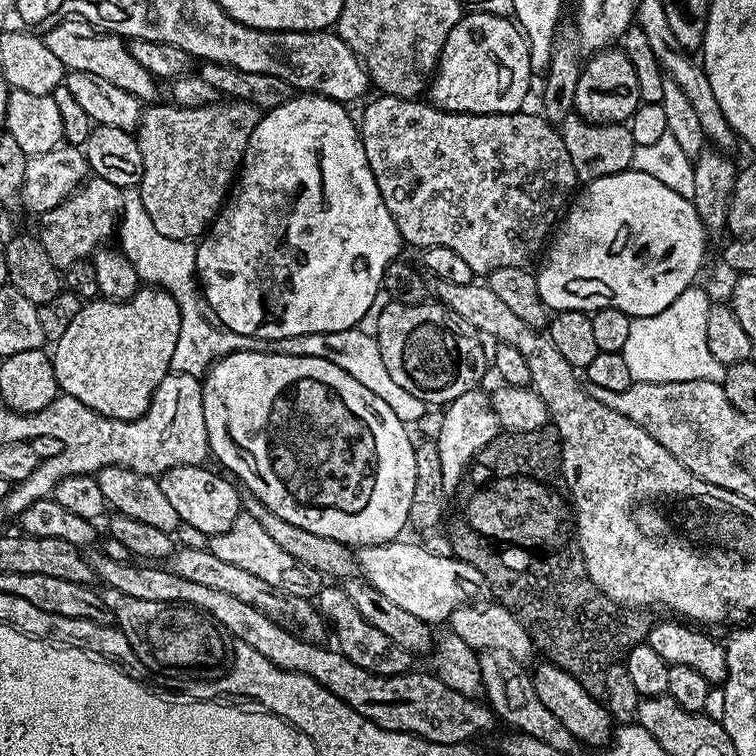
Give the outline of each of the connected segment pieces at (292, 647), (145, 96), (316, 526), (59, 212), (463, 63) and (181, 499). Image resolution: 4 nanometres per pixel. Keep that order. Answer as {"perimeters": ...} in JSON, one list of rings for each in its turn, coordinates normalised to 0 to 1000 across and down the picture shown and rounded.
{"perimeters":[[[[136,728],[122,729],[115,731],[116,747],[138,778],[161,780],[161,786],[172,786],[172,791],[188,791],[188,796],[235,796],[267,806],[272,813],[282,815],[291,824],[291,829],[308,848],[336,854],[336,860],[341,860],[347,870],[362,876],[362,881],[415,897],[415,902],[431,907],[437,918],[452,923],[458,934],[474,939],[479,950],[489,950],[499,964],[509,968],[544,968],[554,978],[581,984],[611,984],[624,981],[628,974],[648,967],[659,958],[644,930],[608,918],[606,913],[590,907],[590,902],[575,892],[565,894],[554,886],[536,889],[532,894],[489,892],[479,886],[479,881],[468,881],[468,876],[463,876],[443,856],[427,857],[427,851],[398,844],[374,824],[331,802],[331,796],[319,796],[306,786],[258,770],[246,770],[246,765],[235,765],[235,759],[220,749],[202,749],[196,743],[151,743],[151,738],[142,735]]],[[[85,24],[69,33],[57,44],[61,61],[82,82],[90,95],[112,95],[124,98],[128,103],[140,103],[140,108],[167,119],[167,124],[177,124],[187,135],[201,135],[208,131],[206,115],[209,107],[172,71],[165,49],[155,48],[152,42],[139,42],[118,29]]],[[[307,466],[302,471],[295,471],[292,476],[286,478],[267,499],[270,515],[267,516],[267,542],[272,542],[272,574],[275,575],[276,599],[292,614],[290,618],[298,626],[306,627],[313,636],[319,635],[327,649],[335,651],[347,665],[362,680],[368,680],[368,685],[374,685],[378,690],[384,690],[388,696],[399,696],[399,701],[410,701],[410,706],[422,706],[425,712],[442,712],[442,717],[452,717],[462,722],[480,722],[484,720],[516,720],[525,713],[524,709],[529,702],[541,697],[540,681],[542,680],[542,664],[546,663],[548,638],[549,638],[549,598],[548,583],[540,578],[536,557],[526,553],[526,548],[521,548],[521,542],[516,542],[516,537],[511,537],[511,532],[505,532],[505,526],[500,526],[500,521],[495,521],[491,516],[484,516],[484,511],[479,511],[479,505],[472,505],[470,500],[463,500],[463,495],[458,495],[458,489],[451,489],[448,484],[442,484],[442,479],[431,479],[431,474],[394,474],[384,468],[347,468],[345,466]]],[[[123,231],[79,271],[52,287],[50,313],[71,352],[83,357],[98,347],[120,340],[142,319],[138,316],[147,307],[149,311],[155,306],[159,282],[163,279],[161,250],[132,233]]],[[[619,16],[610,20],[590,61],[582,73],[582,82],[569,112],[569,132],[587,148],[615,148],[616,151],[669,151],[685,148],[694,142],[698,115],[706,110],[701,87],[701,69],[693,44],[673,22]]],[[[258,614],[235,616],[230,622],[216,624],[209,631],[221,661],[235,679],[238,690],[251,692],[275,712],[304,701],[304,696],[310,693],[310,685],[315,685],[315,680],[320,676],[319,649],[316,647],[313,649],[307,643],[308,636],[300,628],[286,624],[279,624],[275,616]]]]}

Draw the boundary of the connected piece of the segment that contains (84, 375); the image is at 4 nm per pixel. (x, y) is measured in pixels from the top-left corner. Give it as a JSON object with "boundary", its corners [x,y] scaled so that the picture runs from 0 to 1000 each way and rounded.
{"boundary":[[[187,378],[169,397],[140,397],[123,394],[98,415],[98,426],[87,435],[87,442],[71,452],[74,462],[66,470],[71,484],[71,500],[79,519],[103,526],[108,537],[119,537],[130,548],[152,556],[180,556],[201,530],[209,505],[220,500],[230,474],[230,458],[235,458],[238,411],[235,402],[222,386],[205,378]]]}

